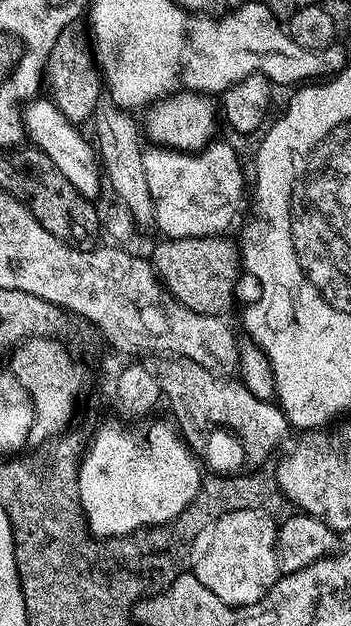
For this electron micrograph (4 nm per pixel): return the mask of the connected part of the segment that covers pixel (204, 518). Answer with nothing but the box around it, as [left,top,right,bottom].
[153,471,294,562]

